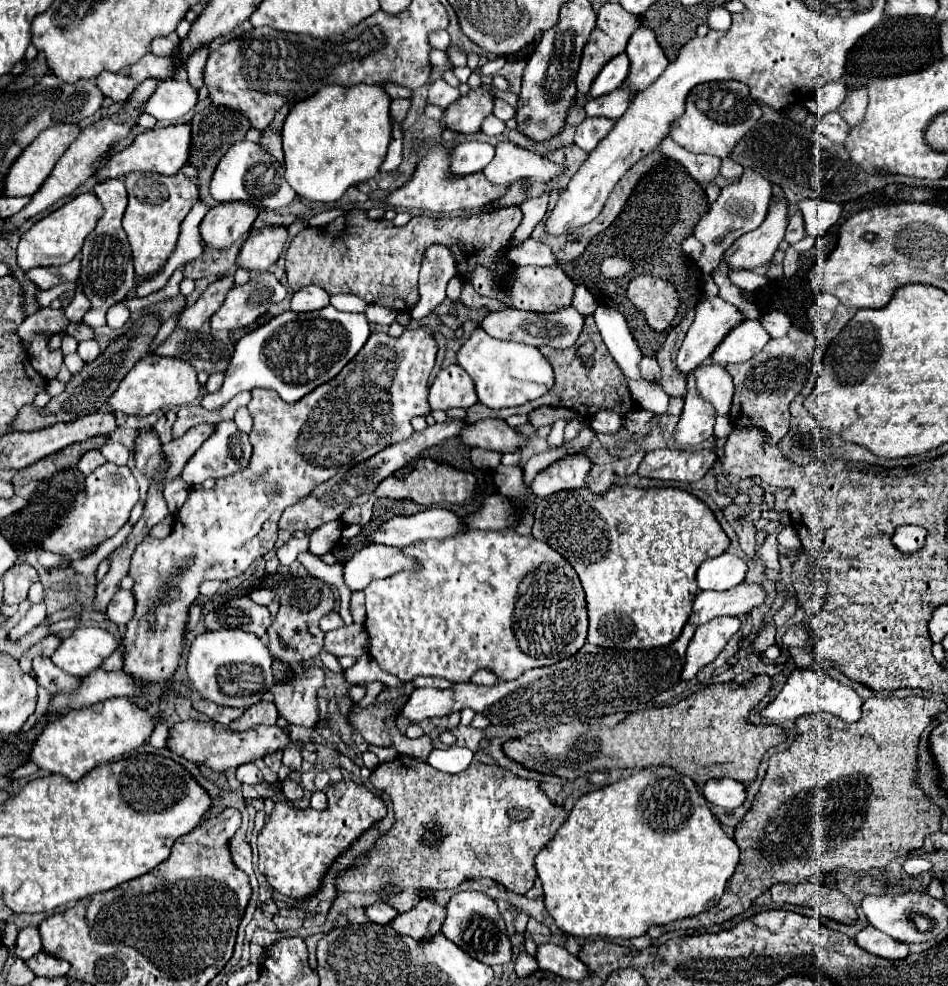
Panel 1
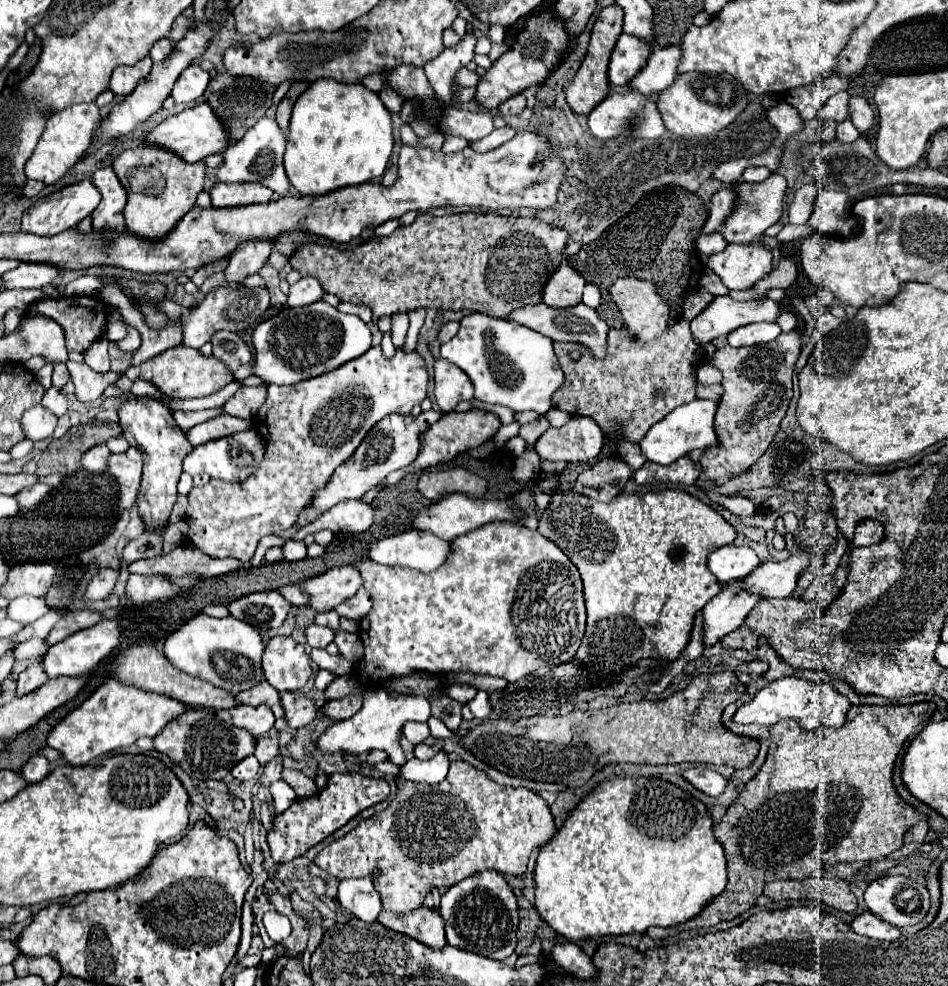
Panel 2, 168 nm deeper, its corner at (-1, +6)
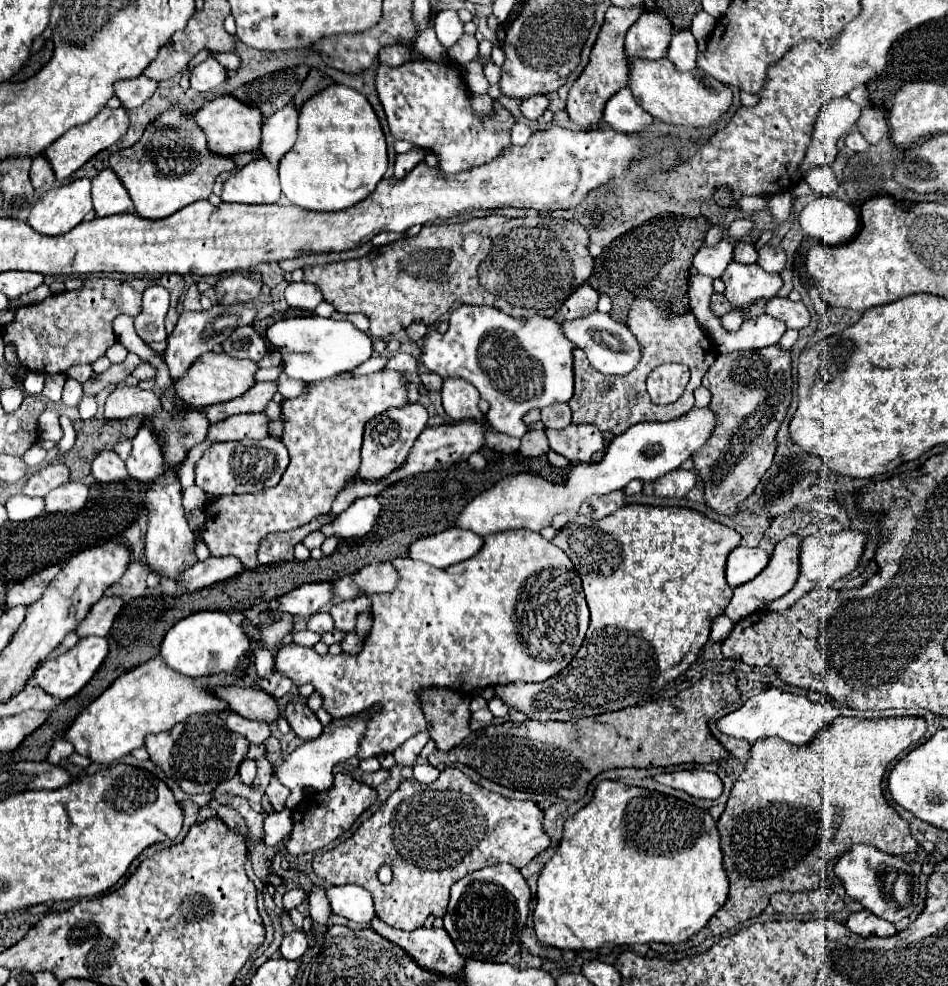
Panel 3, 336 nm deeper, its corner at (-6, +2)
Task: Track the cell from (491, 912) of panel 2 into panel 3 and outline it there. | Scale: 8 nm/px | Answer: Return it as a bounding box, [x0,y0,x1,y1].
[443,863,531,963]

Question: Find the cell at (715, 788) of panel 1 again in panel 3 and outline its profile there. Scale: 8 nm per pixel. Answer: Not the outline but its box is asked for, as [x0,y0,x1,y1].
[653,771,723,799]

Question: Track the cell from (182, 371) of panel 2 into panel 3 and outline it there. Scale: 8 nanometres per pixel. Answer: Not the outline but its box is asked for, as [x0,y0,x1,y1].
[175,353,257,409]

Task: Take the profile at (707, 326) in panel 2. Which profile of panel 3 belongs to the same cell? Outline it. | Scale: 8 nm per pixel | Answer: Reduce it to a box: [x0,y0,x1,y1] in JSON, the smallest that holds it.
[765,297,809,329]

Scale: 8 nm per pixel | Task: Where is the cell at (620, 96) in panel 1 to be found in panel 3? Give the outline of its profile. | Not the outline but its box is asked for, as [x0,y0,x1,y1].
[667,31,697,73]

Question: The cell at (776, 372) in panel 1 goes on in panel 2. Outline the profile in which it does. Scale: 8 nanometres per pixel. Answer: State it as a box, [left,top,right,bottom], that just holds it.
[700,333,800,479]

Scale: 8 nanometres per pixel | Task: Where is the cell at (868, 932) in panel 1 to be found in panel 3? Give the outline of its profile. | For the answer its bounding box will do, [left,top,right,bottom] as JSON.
[845,909,897,937]

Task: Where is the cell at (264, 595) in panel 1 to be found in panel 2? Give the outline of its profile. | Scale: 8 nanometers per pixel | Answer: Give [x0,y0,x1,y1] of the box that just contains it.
[280,585,310,607]

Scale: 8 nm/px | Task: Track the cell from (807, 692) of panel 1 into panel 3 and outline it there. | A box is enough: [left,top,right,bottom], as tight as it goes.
[717,687,839,745]

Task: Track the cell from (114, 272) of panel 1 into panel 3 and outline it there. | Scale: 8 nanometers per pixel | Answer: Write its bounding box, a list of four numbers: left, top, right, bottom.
[93,169,133,217]

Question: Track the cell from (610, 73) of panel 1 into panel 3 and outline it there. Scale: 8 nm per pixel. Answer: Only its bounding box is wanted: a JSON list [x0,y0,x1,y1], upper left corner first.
[625,13,671,65]

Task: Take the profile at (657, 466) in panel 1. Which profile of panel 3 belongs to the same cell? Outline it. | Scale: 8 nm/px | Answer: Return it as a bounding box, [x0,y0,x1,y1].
[643,469,697,497]

